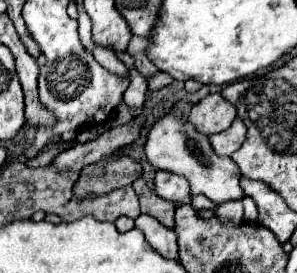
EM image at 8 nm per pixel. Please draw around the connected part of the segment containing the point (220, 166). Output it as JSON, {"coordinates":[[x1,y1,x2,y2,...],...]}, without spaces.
{"coordinates":[[174,109,166,113,164,117,156,119,150,127,144,143,146,159,156,167,164,169,176,175,182,175,190,181,190,193,192,195,206,195,214,203,230,201,230,199,242,199,244,191,240,189,240,169,230,157,218,157,216,151,210,145,210,139,196,131,194,125,190,125,184,115]]}

